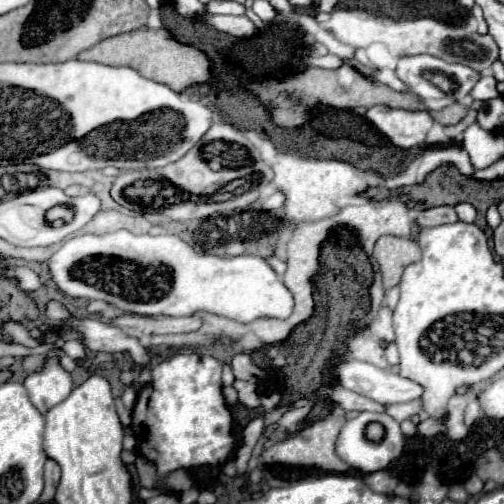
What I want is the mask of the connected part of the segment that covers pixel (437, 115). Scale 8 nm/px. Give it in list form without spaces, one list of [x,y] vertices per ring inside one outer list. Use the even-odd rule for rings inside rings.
[[[453,102],[453,104],[449,104],[447,108],[443,108],[439,112],[431,112],[433,120],[439,122],[439,124],[445,124],[445,126],[457,124],[459,120],[465,118],[465,114],[467,114],[467,108],[463,104],[459,104],[459,102]]]

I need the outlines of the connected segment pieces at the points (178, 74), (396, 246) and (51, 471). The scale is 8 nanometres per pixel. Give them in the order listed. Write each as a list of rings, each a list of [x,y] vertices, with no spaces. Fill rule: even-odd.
[[[165,28],[159,30],[133,30],[133,32],[125,32],[125,34],[117,34],[111,38],[101,40],[99,44],[95,44],[89,50],[83,50],[79,56],[79,60],[91,60],[91,62],[101,62],[107,66],[129,66],[135,68],[141,76],[161,82],[165,86],[169,86],[171,90],[185,90],[193,84],[203,84],[211,80],[211,70],[209,70],[209,58],[187,44],[179,44],[177,40],[171,38],[171,34]]]
[[[381,236],[375,244],[373,258],[377,260],[383,276],[383,286],[397,286],[405,266],[417,262],[421,258],[421,248],[411,238],[399,236]]]
[[[47,460],[45,462],[45,490],[39,498],[39,502],[51,502],[53,500],[59,478],[61,478],[61,468],[53,460]]]

